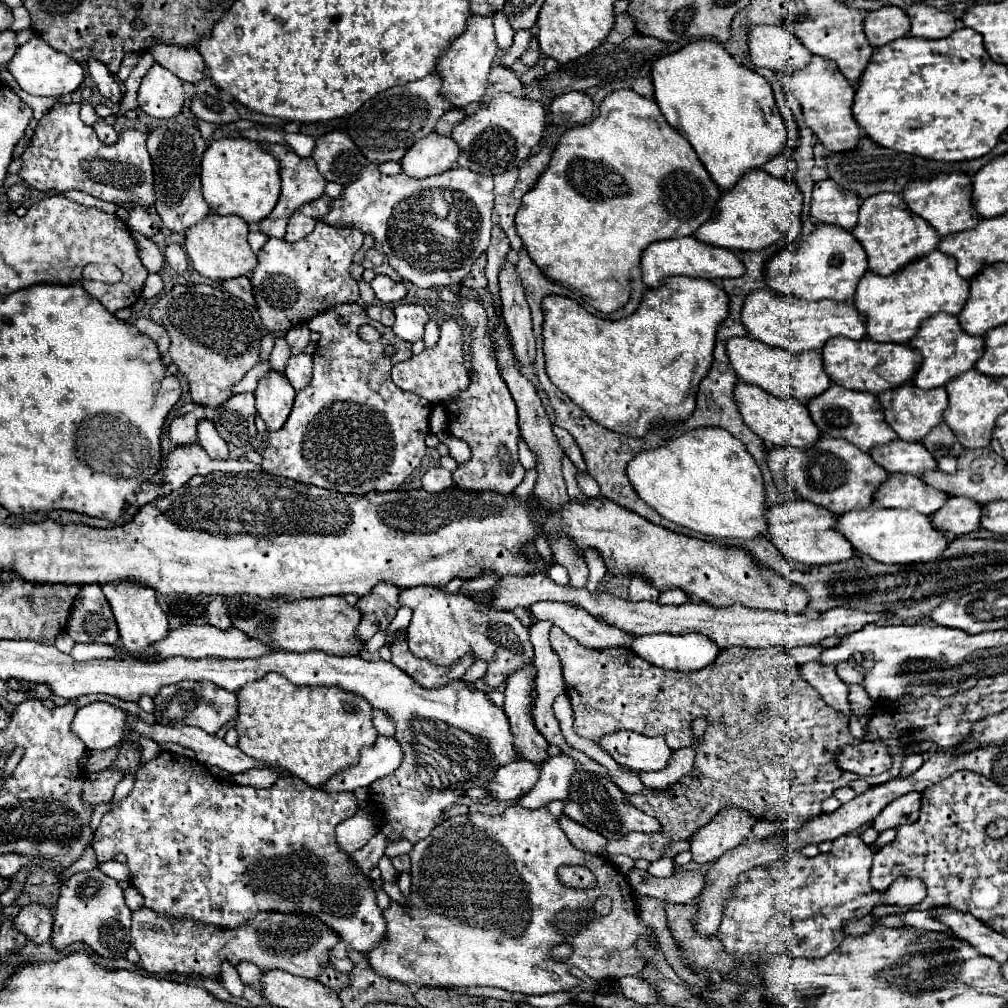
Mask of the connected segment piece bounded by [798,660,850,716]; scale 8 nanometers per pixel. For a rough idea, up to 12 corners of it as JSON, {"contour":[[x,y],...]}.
{"contour":[[820,660],[802,664],[800,676],[826,704],[850,716],[848,686]]}

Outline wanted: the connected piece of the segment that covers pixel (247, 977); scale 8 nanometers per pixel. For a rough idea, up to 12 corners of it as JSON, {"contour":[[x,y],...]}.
{"contour":[[250,962],[236,966],[240,980],[262,994],[260,968]]}

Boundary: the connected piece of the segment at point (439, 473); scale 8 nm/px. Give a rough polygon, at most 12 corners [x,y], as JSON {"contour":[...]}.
{"contour":[[430,468],[422,488],[442,492],[454,486],[452,474],[444,468]]}

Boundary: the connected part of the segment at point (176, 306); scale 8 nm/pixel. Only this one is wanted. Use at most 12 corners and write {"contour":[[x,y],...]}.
{"contour":[[174,286],[150,310],[192,402],[220,406],[258,362],[252,304]]}

